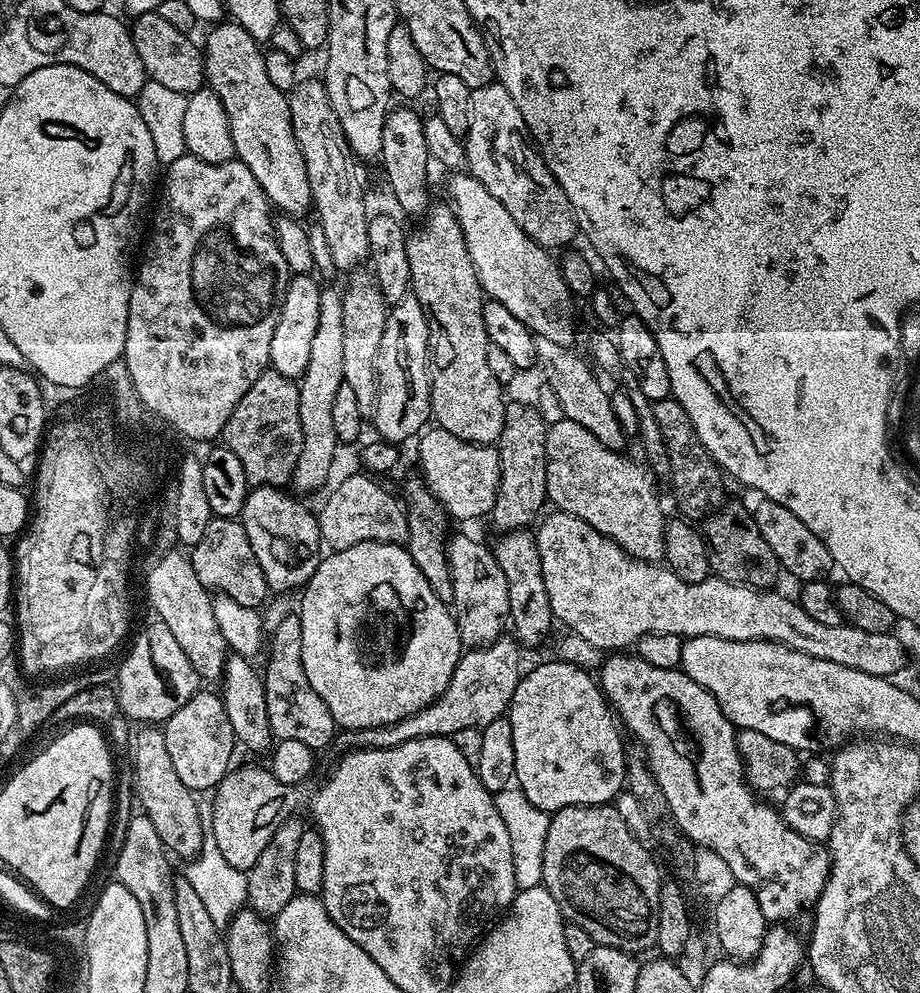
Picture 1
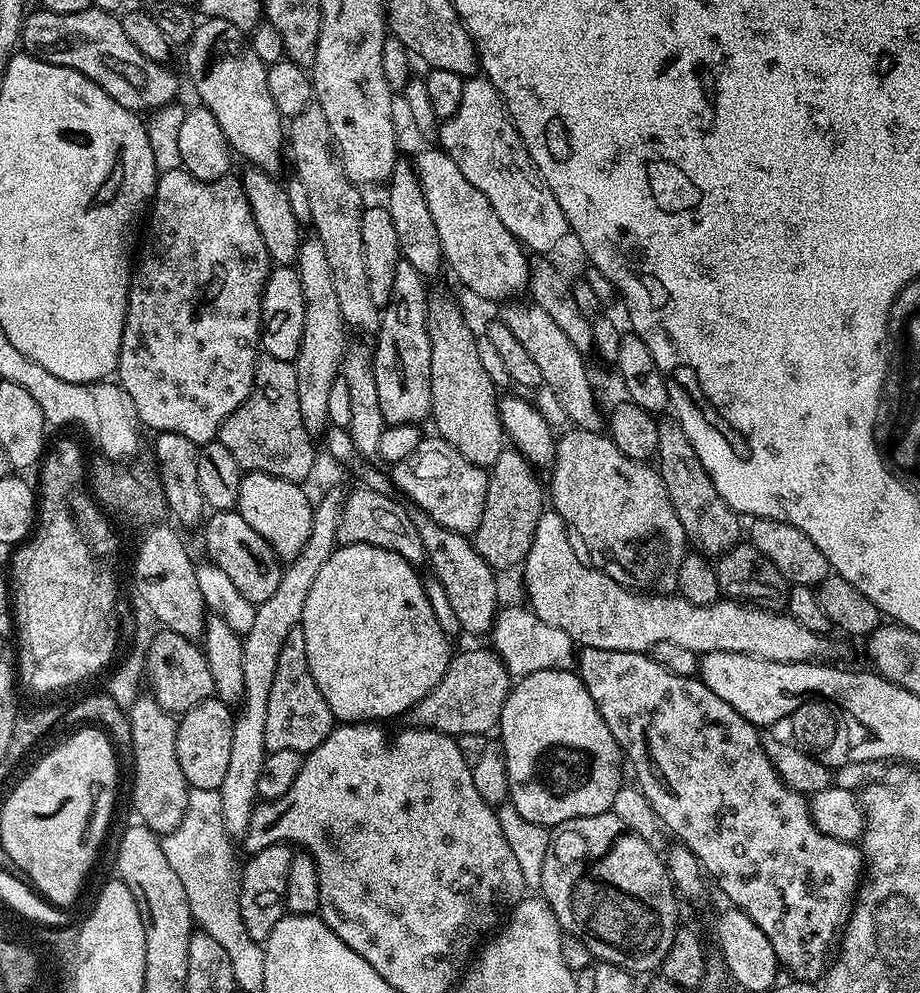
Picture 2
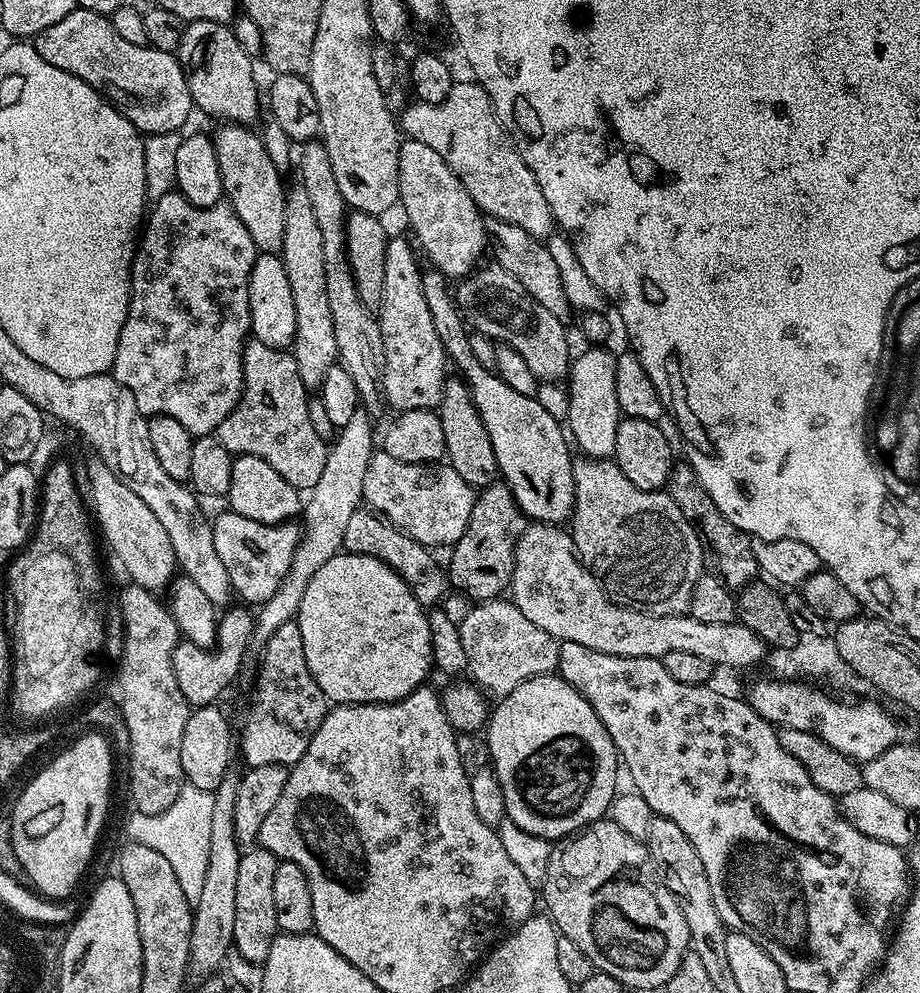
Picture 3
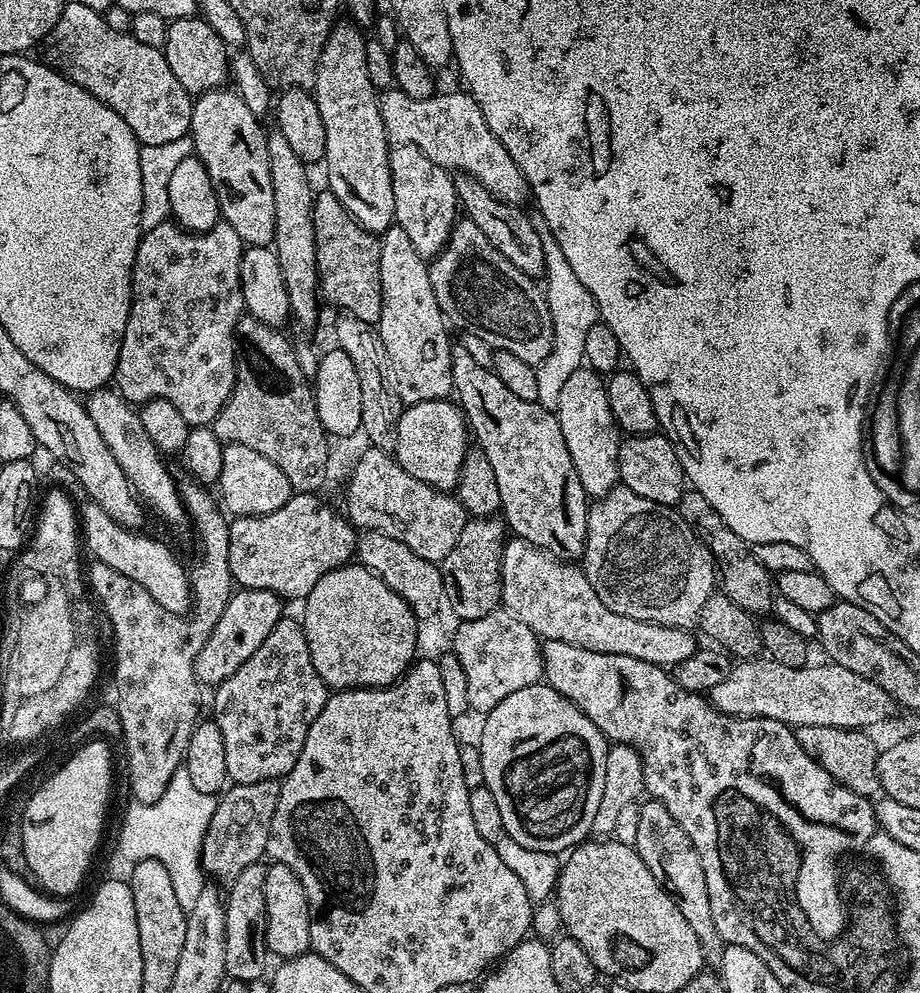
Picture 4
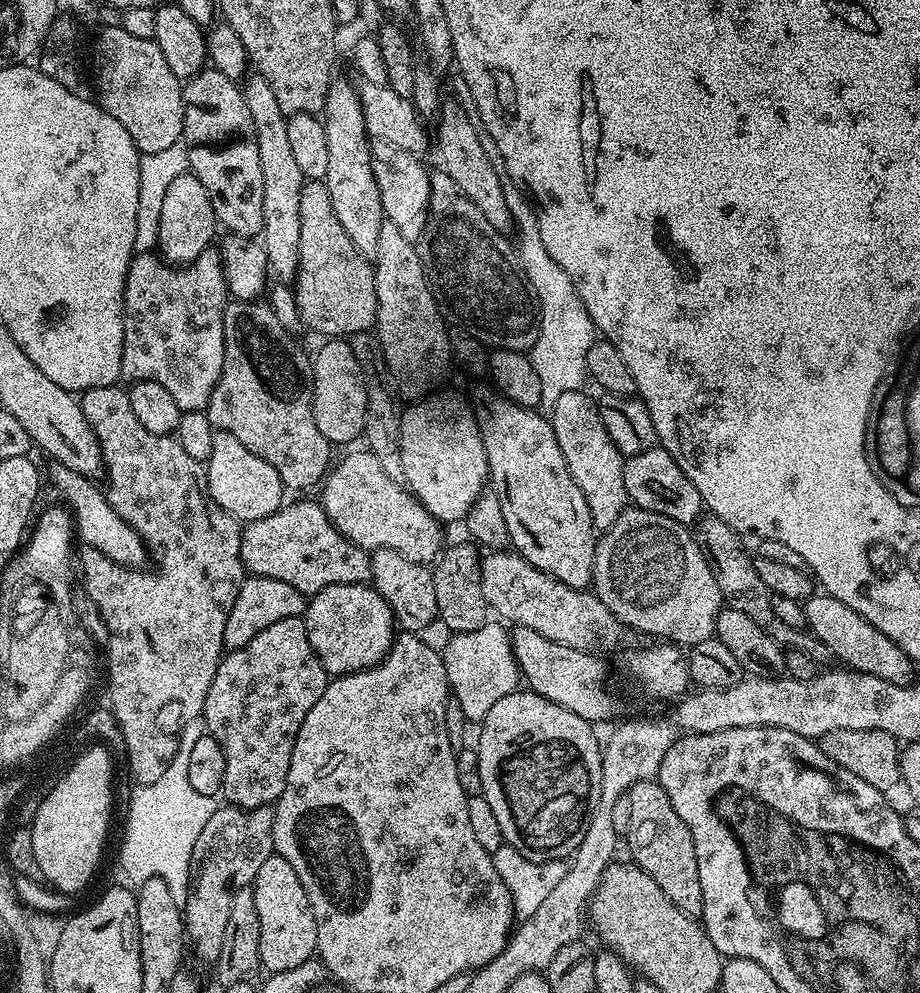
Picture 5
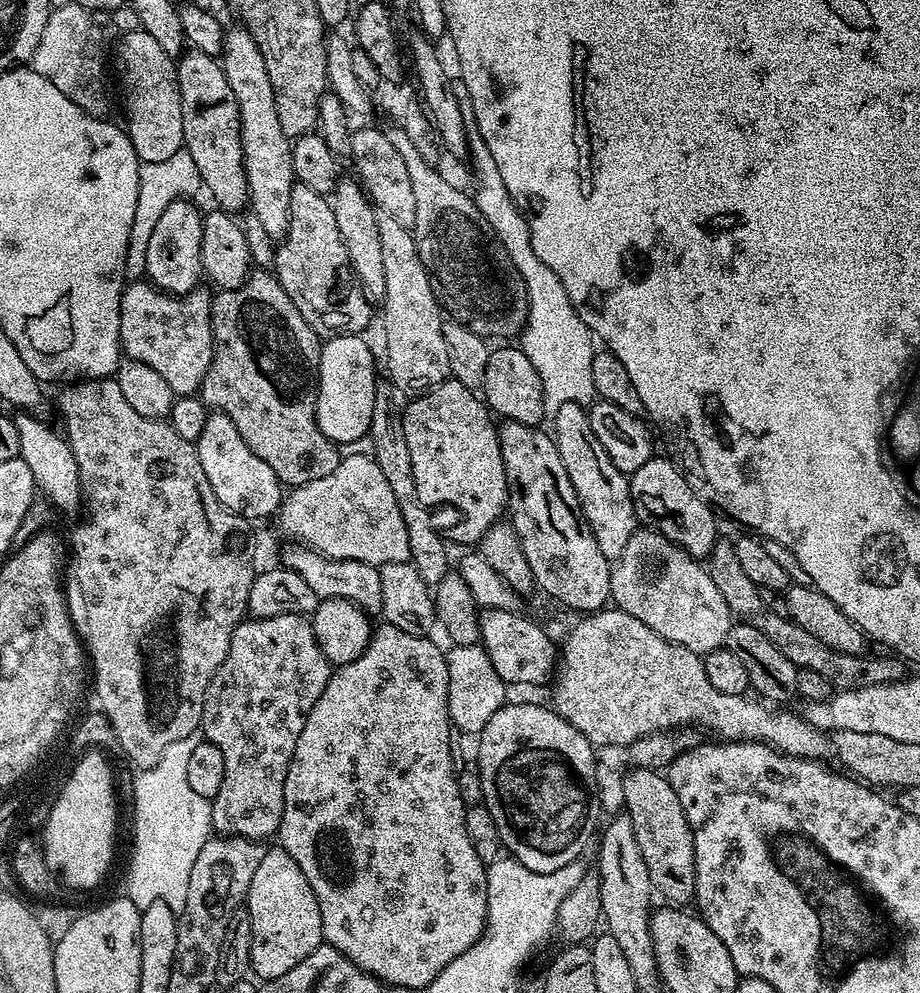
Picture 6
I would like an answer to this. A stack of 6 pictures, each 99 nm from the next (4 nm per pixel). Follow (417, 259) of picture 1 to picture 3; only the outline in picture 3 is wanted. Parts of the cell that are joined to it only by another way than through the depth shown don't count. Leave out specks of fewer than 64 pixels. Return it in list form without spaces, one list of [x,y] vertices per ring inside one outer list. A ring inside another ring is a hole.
[[[459,378],[445,379],[442,390],[442,402],[438,409],[442,432],[446,434],[447,463],[458,470],[458,475],[466,478],[466,482],[474,489],[483,490],[497,483],[498,469],[494,458],[494,446],[490,446],[490,434],[486,434],[486,426],[482,426],[482,418],[470,398],[470,390]]]

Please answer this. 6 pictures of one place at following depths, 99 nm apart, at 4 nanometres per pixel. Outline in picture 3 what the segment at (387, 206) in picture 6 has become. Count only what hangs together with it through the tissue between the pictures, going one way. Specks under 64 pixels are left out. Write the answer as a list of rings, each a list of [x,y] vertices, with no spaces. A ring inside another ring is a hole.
[[[405,139],[398,154],[398,182],[399,207],[404,207],[408,224],[416,231],[419,251],[428,255],[427,263],[449,278],[467,276],[481,263],[480,255],[484,248],[486,252],[490,241],[485,217],[466,186],[462,186],[460,177],[454,174],[442,154],[430,150],[426,142]]]

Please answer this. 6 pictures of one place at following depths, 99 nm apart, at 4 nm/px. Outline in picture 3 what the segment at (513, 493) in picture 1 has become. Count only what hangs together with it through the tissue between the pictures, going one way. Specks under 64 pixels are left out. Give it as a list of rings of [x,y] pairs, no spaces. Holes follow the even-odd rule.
[[[503,482],[491,484],[477,495],[466,534],[451,545],[452,561],[447,561],[446,576],[472,602],[483,602],[503,597],[509,591],[516,565],[516,547],[526,527],[526,517],[514,494]]]

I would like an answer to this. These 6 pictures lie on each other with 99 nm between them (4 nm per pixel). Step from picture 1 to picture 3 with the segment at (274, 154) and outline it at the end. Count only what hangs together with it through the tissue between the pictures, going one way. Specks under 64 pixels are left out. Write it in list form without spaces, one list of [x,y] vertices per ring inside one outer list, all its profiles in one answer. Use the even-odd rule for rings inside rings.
[[[194,22],[187,25],[180,43],[178,59],[190,86],[193,105],[199,111],[201,108],[206,115],[217,116],[217,121],[220,122],[235,122],[245,126],[255,125],[255,120],[261,119],[262,92],[256,89],[256,76],[252,73],[253,57],[239,45],[238,38],[229,25],[218,22]]]

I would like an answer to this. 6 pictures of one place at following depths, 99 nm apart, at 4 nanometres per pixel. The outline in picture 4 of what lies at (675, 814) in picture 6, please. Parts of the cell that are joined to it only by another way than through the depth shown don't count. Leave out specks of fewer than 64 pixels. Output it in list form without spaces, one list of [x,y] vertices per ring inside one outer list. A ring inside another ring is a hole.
[[[651,798],[645,799],[639,805],[639,810],[635,845],[638,858],[646,862],[646,870],[650,870],[656,881],[671,894],[678,911],[682,913],[682,918],[686,918],[690,930],[694,930],[694,935],[698,937],[698,942],[702,946],[705,965],[720,965],[726,945],[718,934],[718,926],[714,926],[714,913],[710,911],[710,890],[706,890],[702,858],[698,858],[698,850],[694,850],[690,834],[686,834],[686,830],[682,830],[682,826],[674,822],[670,810],[666,810],[662,802]]]

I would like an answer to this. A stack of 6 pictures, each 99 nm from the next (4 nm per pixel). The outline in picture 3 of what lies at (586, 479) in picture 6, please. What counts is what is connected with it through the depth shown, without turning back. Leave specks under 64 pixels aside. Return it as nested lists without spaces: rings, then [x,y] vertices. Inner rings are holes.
[[[588,346],[585,349],[581,356],[577,355],[573,359],[566,377],[566,428],[570,433],[571,443],[577,449],[580,447],[585,457],[608,458],[614,453],[614,438],[618,438],[618,426],[622,419],[618,406],[618,389],[614,382],[617,353],[607,352],[607,347],[604,346]]]

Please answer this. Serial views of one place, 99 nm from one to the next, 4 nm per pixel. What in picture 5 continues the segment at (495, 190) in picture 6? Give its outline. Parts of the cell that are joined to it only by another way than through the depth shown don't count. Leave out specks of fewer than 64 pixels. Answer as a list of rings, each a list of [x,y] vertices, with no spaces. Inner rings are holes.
[[[504,180],[506,206],[510,206],[512,227],[516,236],[518,266],[526,274],[528,281],[534,286],[536,297],[540,303],[540,329],[538,342],[534,342],[530,353],[534,370],[542,381],[542,402],[540,408],[550,410],[558,398],[567,392],[578,392],[585,387],[588,371],[586,370],[586,354],[590,346],[597,340],[598,333],[592,324],[590,314],[578,298],[578,290],[574,290],[574,281],[554,258],[550,258],[546,246],[542,246],[542,234],[538,230],[536,209],[533,201],[522,191],[514,180]]]

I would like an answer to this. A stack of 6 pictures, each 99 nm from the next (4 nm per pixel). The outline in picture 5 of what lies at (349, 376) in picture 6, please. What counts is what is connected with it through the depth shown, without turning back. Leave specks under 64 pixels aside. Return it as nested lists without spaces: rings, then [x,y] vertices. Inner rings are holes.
[[[328,338],[317,350],[312,361],[312,409],[314,410],[314,426],[322,430],[322,438],[326,438],[333,446],[348,444],[351,440],[359,441],[364,434],[364,419],[366,418],[366,394],[368,387],[362,374],[362,366],[358,366],[358,358],[354,358],[351,343],[344,338]]]

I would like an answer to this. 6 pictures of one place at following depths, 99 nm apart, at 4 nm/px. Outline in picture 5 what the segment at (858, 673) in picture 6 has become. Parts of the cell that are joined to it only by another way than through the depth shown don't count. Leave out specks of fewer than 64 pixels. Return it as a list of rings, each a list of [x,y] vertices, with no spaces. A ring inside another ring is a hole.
[[[711,514],[701,515],[694,525],[694,535],[701,548],[704,549],[704,557],[708,560],[710,570],[714,574],[714,582],[718,582],[718,590],[722,594],[724,604],[734,610],[742,610],[753,622],[758,622],[774,642],[788,650],[804,652],[807,656],[820,658],[825,655],[824,646],[815,636],[807,631],[786,626],[786,622],[778,622],[778,618],[772,609],[773,595],[766,586],[762,586],[762,578],[758,578],[756,561],[744,549],[741,533],[736,532],[722,518]]]

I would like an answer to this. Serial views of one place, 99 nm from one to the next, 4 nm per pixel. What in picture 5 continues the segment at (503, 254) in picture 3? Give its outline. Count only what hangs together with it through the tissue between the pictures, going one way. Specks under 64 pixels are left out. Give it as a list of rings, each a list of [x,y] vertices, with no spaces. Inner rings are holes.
[[[445,99],[441,103],[438,113],[440,121],[436,124],[438,136],[436,138],[435,132],[434,138],[435,167],[439,171],[450,174],[450,178],[454,178],[454,186],[458,186],[458,190],[466,194],[466,198],[470,198],[470,202],[474,202],[474,206],[478,206],[482,214],[486,214],[486,222],[490,222],[494,230],[498,230],[501,234],[511,233],[513,231],[512,215],[510,206],[506,206],[504,180],[493,157],[482,146],[477,121],[473,119],[470,112],[469,116],[467,110],[456,100]],[[492,160],[494,165],[492,165]]]

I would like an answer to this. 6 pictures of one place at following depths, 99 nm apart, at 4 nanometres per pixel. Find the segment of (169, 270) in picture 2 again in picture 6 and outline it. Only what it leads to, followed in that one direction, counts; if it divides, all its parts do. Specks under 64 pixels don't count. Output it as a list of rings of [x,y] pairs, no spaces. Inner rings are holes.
[[[136,278],[125,287],[120,303],[120,347],[129,360],[146,362],[170,385],[178,398],[199,393],[212,361],[213,293],[201,286],[184,296],[161,292],[155,284]]]

